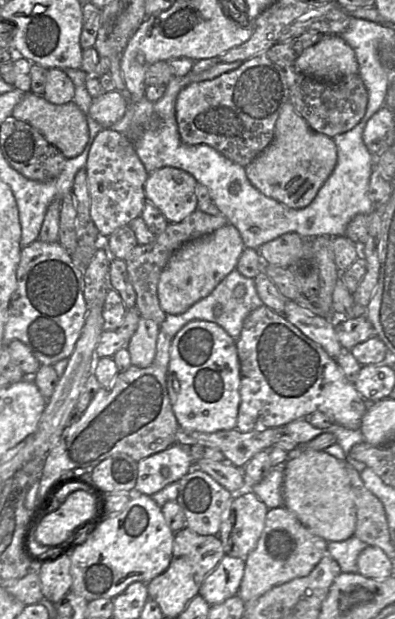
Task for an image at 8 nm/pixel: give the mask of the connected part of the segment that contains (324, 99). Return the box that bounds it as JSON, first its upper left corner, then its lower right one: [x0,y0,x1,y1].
[175,31,369,167]

